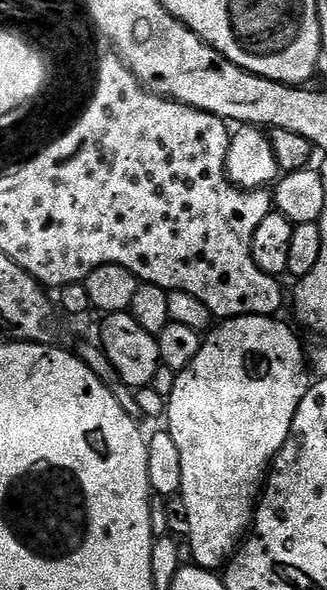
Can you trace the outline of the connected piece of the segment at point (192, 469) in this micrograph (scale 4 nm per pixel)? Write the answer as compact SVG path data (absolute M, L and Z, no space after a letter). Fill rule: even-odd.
M262 316L221 321L201 341L200 351L192 364L177 373L174 390L166 399L166 429L170 436L174 436L174 444L182 456L179 497L184 498L184 510L188 513L191 561L203 570L219 571L235 555L242 539L249 533L262 483L273 458L290 436L298 404L302 404L310 385L306 350L304 354L295 332L286 323L276 321L280 320Z

